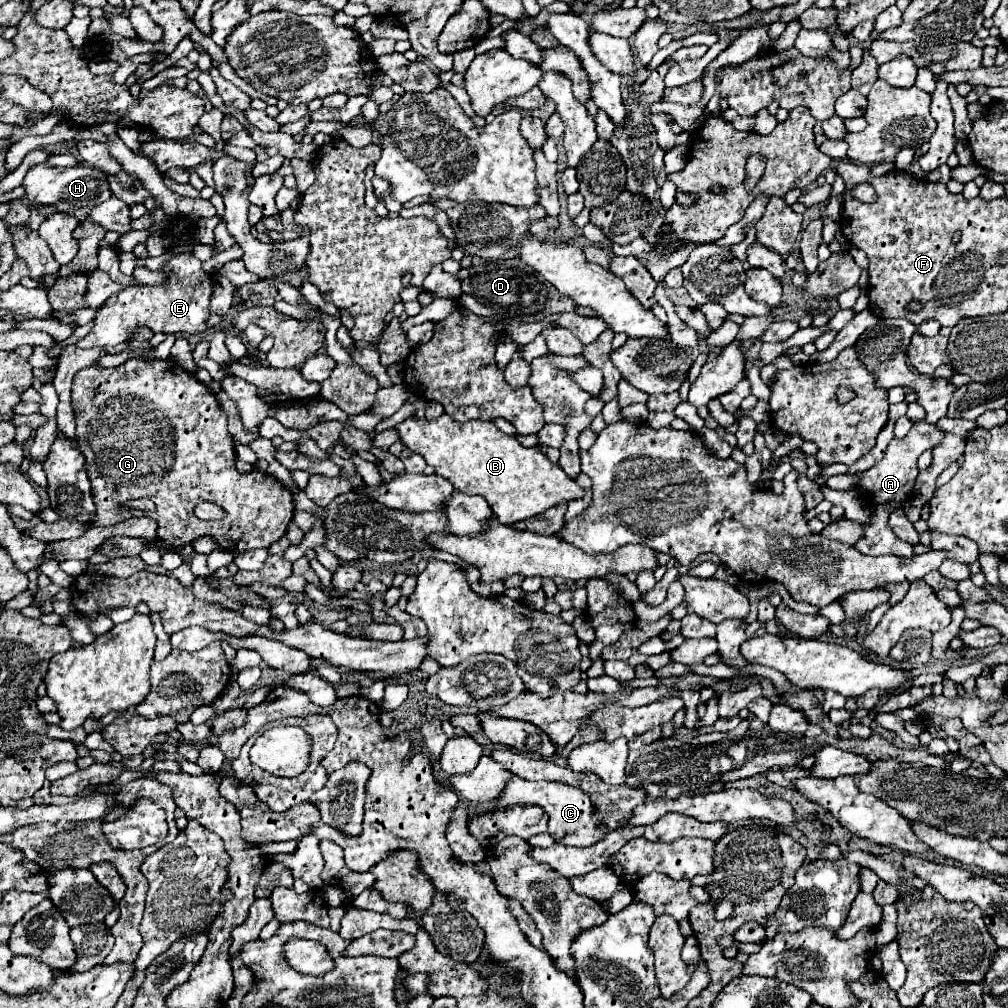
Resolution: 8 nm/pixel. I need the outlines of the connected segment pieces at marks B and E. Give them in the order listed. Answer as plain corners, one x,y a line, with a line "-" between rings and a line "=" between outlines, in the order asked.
442,414
438,420
406,418
396,426
400,442
436,468
436,474
446,478
464,494
486,498
496,520
514,526
520,520
532,518
560,502
580,498
584,490
558,466
552,464
538,448
524,448
514,436
506,436
492,422
452,420
=
190,252
176,254
162,268
166,284
162,286
128,286
116,296
108,298
108,302
100,308
96,316
94,330
82,338
78,348
94,348
94,346
116,346
124,342
138,326
150,326
154,332
186,332
186,334
202,334
210,326
206,324
210,318
210,296
212,296
212,274
202,270
202,262
196,260

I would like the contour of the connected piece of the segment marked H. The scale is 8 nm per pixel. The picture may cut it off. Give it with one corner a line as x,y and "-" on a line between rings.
38,164
28,170
22,186
26,190
26,198
34,206
50,206
50,208
54,208
54,212
76,216
80,222
88,220
92,206
96,206
112,196
110,188
108,188
106,174
96,168
84,168
84,166
52,168
46,164

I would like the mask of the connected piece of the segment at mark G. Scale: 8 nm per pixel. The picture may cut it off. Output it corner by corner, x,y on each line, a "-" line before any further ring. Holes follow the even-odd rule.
142,360
126,362
118,370
90,366
80,370
72,382
72,408
76,414
76,442
86,458
86,472
92,482
92,498
96,504
96,516
90,522
94,526
110,526
134,516
148,516
156,520
156,540
168,548
178,550
200,536
212,536
222,550
246,552
254,548
270,548
286,534
294,516
292,492
284,488
270,474
240,474
234,464
234,440
226,428
226,414
220,408
214,392
202,384
194,374
182,368
174,360
-
150,498
156,504
154,512
130,512
118,506
126,500
-
198,502
212,502
220,506
226,516
222,520
202,522
194,516

